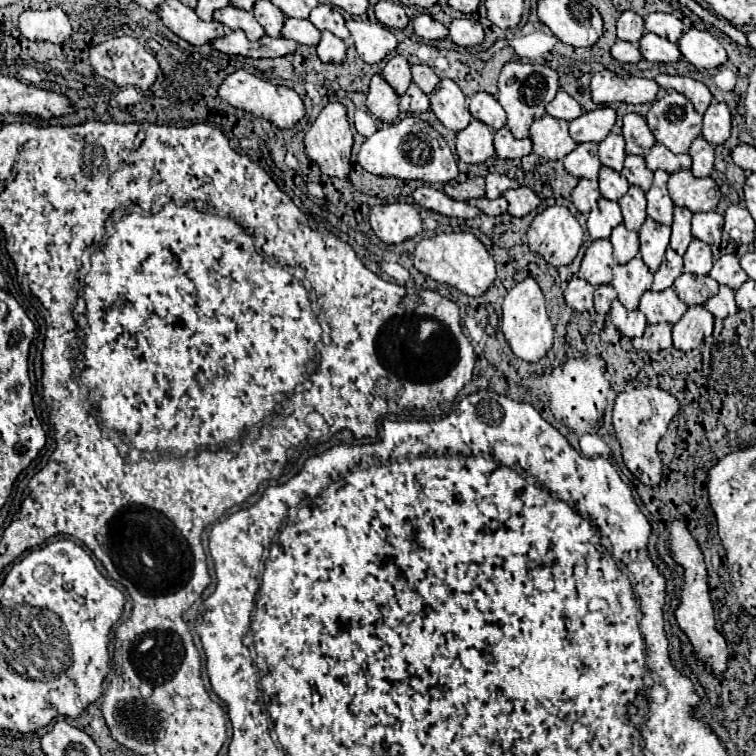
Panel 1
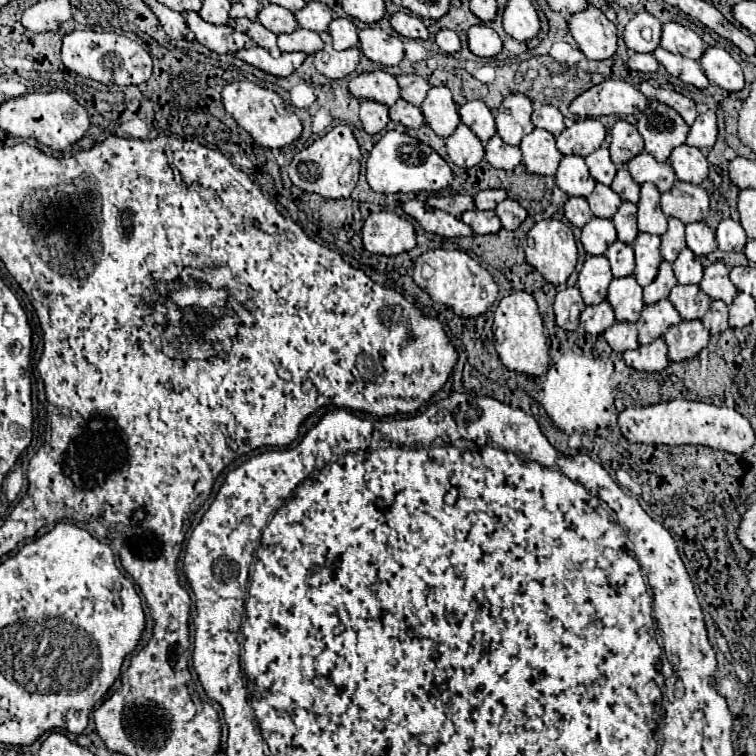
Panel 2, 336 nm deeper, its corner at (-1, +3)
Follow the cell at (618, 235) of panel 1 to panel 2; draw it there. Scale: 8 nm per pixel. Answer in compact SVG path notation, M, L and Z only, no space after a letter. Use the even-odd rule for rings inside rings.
M614 241L604 257L610 261L614 277L626 277L634 273L634 249L622 241Z

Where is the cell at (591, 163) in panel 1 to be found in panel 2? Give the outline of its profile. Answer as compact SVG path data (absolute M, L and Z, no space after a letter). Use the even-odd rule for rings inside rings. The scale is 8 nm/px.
M578 155L562 157L558 173L556 173L556 183L570 197L574 195L588 197L596 185L596 181L590 177L590 171L586 169L584 157L578 157Z

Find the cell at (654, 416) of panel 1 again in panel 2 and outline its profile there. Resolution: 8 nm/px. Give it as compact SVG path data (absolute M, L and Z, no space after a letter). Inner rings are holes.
M672 399L646 407L626 407L618 415L618 427L630 443L664 445L708 445L728 453L744 453L754 445L754 431L746 417L728 407L716 407L702 401Z

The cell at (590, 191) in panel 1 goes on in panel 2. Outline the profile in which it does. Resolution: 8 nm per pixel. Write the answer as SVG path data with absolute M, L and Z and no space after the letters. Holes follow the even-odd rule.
M570 197L564 205L564 215L576 227L584 227L594 217L590 213L590 205L586 197Z

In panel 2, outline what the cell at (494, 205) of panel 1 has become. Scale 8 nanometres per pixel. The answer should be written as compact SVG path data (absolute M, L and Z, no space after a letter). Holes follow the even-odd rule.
M472 209L472 211L466 211L462 215L462 221L466 225L470 225L472 231L478 233L478 235L498 233L502 229L502 225L498 221L498 215L494 211L478 211L478 209Z

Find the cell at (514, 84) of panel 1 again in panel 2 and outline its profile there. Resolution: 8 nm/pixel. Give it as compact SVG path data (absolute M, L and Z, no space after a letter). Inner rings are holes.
M510 93L508 97L504 97L498 111L494 111L496 129L504 143L520 145L522 137L534 129L530 115L532 115L530 97L526 97L524 93Z

